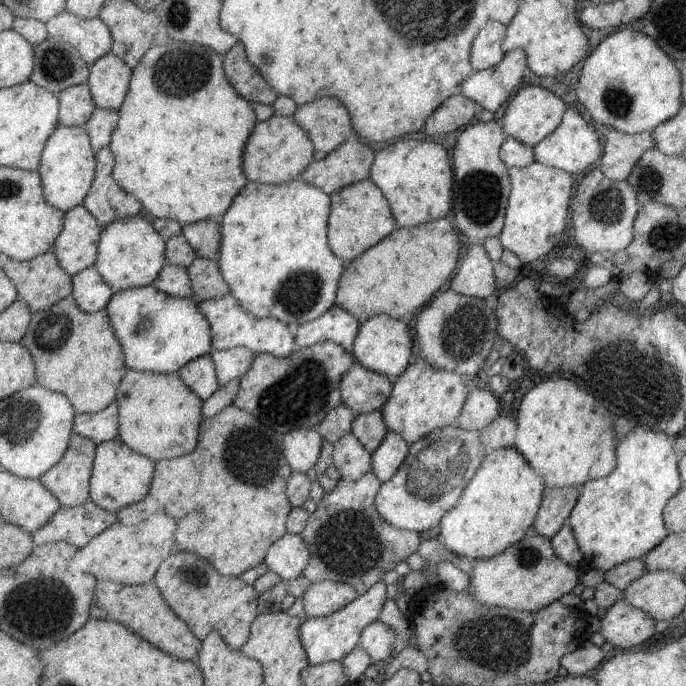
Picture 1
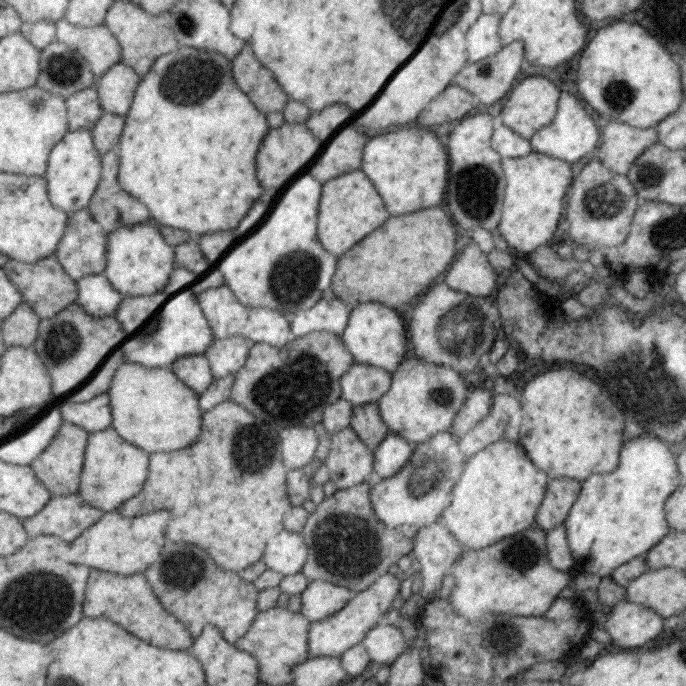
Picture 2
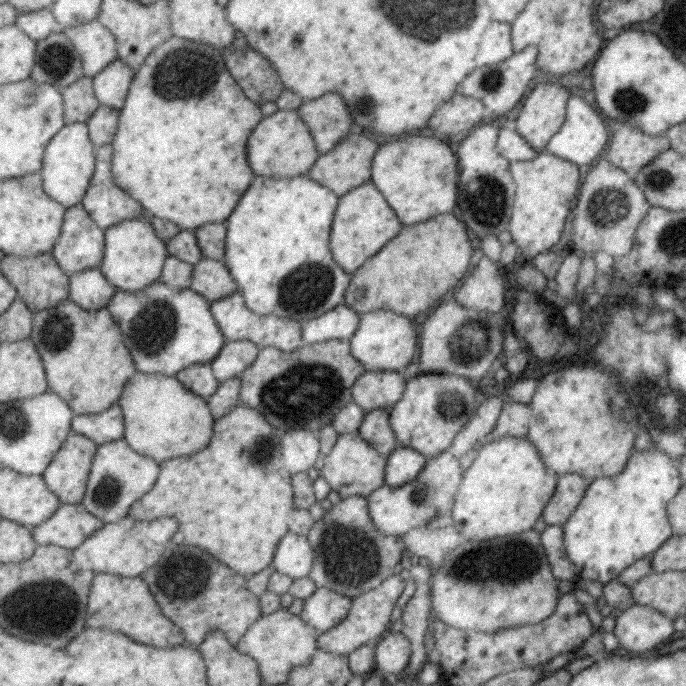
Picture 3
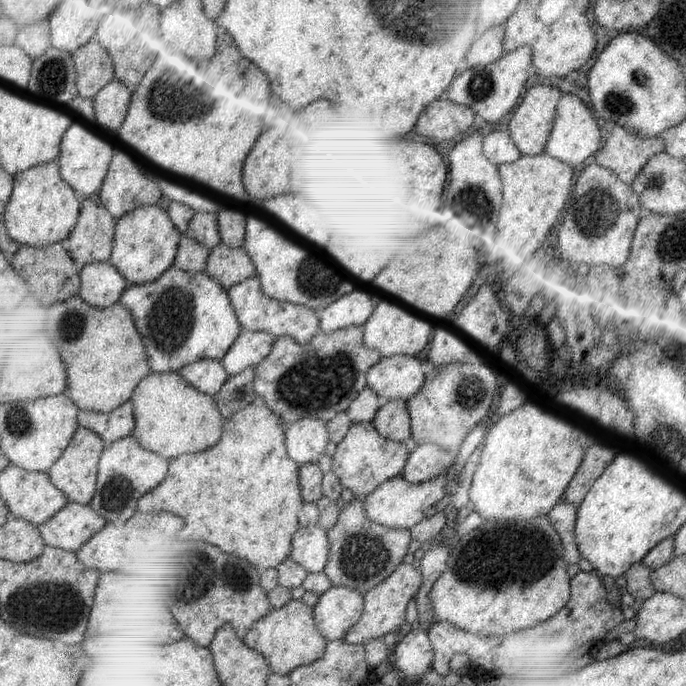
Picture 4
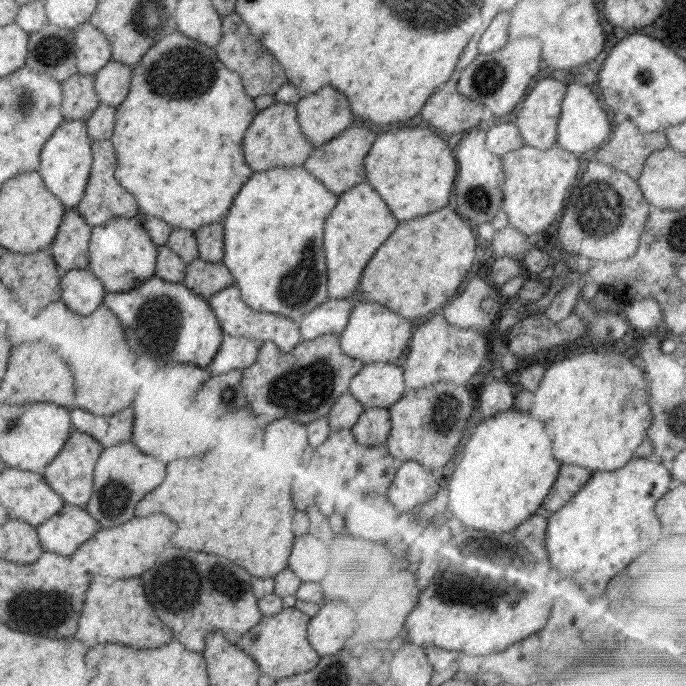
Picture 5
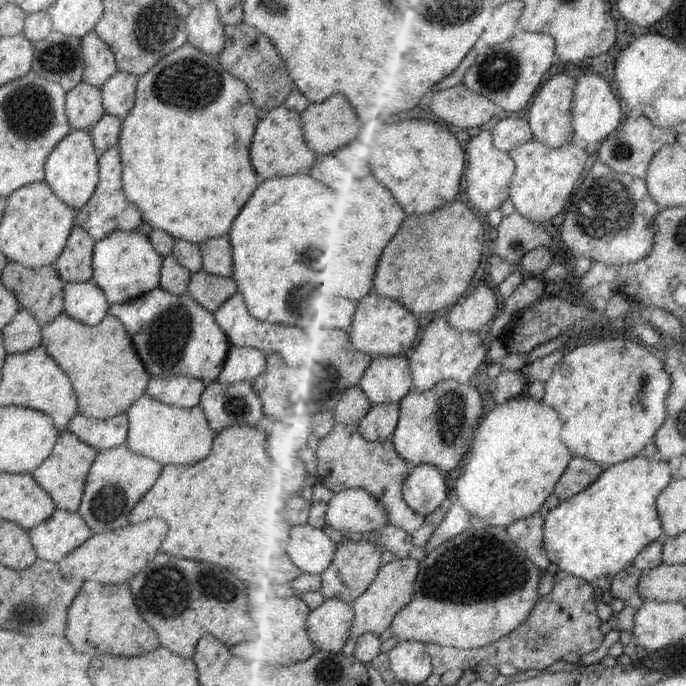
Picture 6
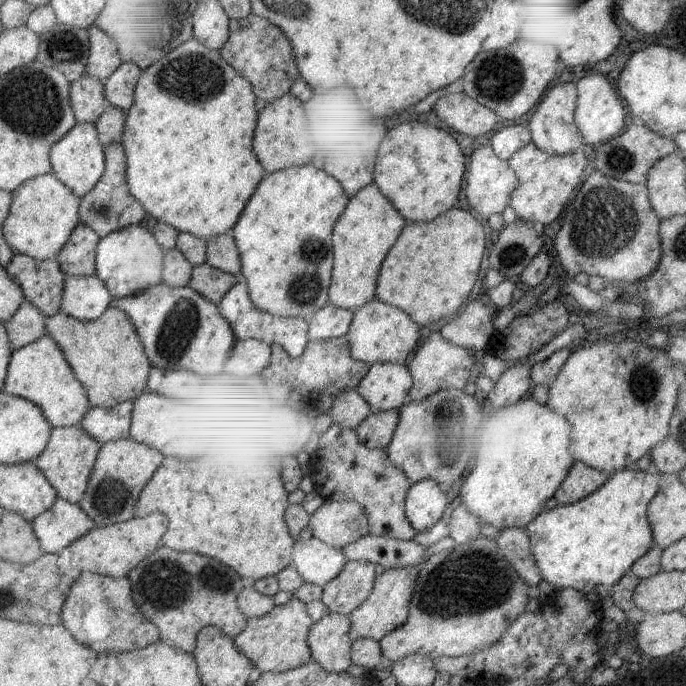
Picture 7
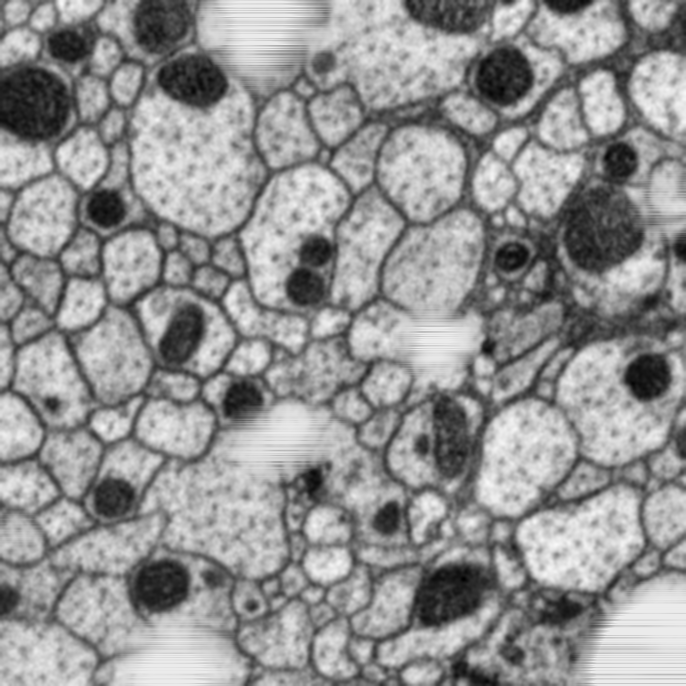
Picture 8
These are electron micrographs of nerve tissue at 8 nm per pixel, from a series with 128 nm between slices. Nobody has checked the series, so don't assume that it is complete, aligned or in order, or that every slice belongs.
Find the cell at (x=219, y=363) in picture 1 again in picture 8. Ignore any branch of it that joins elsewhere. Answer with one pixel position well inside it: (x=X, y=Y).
(x=250, y=358)

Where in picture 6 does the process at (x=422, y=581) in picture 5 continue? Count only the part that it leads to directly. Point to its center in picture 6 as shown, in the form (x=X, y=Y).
(x=456, y=520)

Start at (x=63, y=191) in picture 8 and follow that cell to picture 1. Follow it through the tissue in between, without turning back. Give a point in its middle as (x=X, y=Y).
(x=15, y=220)

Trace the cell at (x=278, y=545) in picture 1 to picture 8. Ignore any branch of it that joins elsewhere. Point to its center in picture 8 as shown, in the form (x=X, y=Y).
(x=325, y=566)

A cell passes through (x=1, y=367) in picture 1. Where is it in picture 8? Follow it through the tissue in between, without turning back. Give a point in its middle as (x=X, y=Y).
(x=45, y=373)

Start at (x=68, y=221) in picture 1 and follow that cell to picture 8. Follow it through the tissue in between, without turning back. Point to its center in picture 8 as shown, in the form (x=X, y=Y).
(x=81, y=257)

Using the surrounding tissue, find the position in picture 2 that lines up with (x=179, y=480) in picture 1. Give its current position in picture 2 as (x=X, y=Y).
(x=173, y=474)

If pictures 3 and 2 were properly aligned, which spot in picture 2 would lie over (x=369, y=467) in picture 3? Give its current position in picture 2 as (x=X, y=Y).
(x=365, y=463)

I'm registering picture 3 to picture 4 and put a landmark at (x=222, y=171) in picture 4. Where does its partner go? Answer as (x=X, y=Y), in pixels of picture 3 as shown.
(x=227, y=148)

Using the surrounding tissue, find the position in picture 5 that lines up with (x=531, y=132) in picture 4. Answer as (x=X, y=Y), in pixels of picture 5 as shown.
(x=536, y=125)

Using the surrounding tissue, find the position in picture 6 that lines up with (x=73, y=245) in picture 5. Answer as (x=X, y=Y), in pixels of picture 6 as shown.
(x=76, y=256)

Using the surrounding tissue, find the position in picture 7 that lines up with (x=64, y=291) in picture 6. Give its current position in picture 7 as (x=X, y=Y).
(x=66, y=283)

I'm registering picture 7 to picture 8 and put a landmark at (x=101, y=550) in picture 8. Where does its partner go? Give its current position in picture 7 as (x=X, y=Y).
(x=101, y=550)

